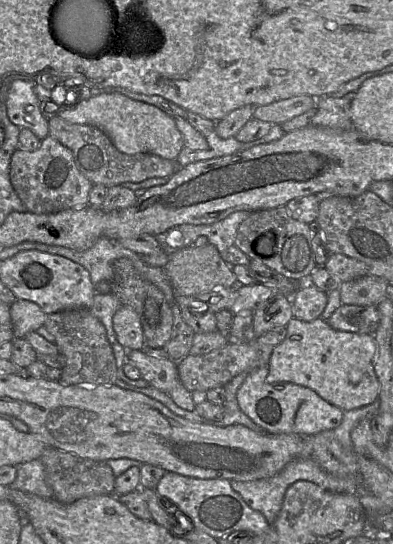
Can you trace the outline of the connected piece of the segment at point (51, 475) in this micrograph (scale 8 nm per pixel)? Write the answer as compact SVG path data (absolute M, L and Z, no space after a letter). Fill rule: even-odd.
M49 446L40 459L44 466L45 481L53 490L53 498L60 503L70 504L85 497L114 495L116 476L106 461L82 458Z

